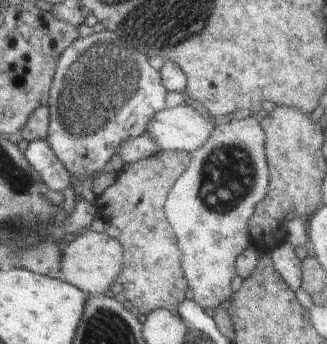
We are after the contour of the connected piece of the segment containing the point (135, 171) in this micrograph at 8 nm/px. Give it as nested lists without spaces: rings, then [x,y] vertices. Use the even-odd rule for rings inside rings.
[[[163,150],[153,157],[123,164],[117,171],[116,182],[96,196],[95,206],[123,205],[115,207],[115,213],[119,211],[121,219],[111,221],[115,227],[121,229],[119,241],[125,259],[115,282],[123,285],[125,297],[135,307],[136,313],[147,315],[154,309],[165,308],[177,314],[178,305],[185,299],[188,283],[182,268],[182,251],[179,251],[171,225],[165,219],[163,203],[169,195],[173,181],[187,169],[189,162],[190,152]],[[147,249],[149,249],[149,271],[147,271]]]

